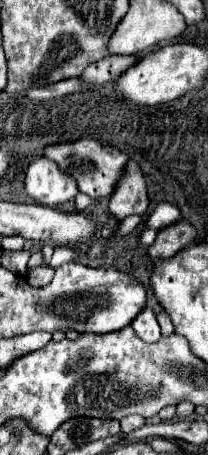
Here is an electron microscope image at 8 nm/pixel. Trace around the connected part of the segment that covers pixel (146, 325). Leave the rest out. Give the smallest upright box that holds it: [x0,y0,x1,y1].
[130,308,160,342]

